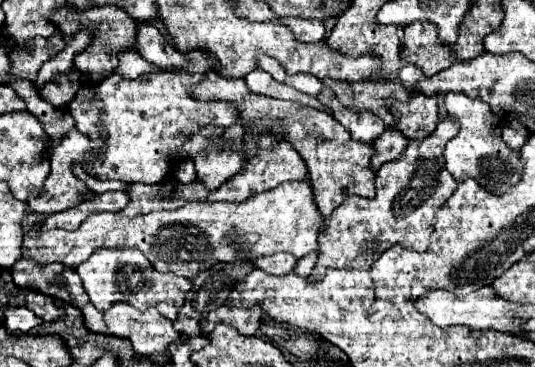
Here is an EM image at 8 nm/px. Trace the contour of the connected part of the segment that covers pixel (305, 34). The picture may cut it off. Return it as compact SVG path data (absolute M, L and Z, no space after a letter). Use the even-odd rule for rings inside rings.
M284 17L278 19L280 23L286 23L298 41L302 43L314 43L324 39L324 25L322 21L312 21L312 19L300 19L300 17Z

